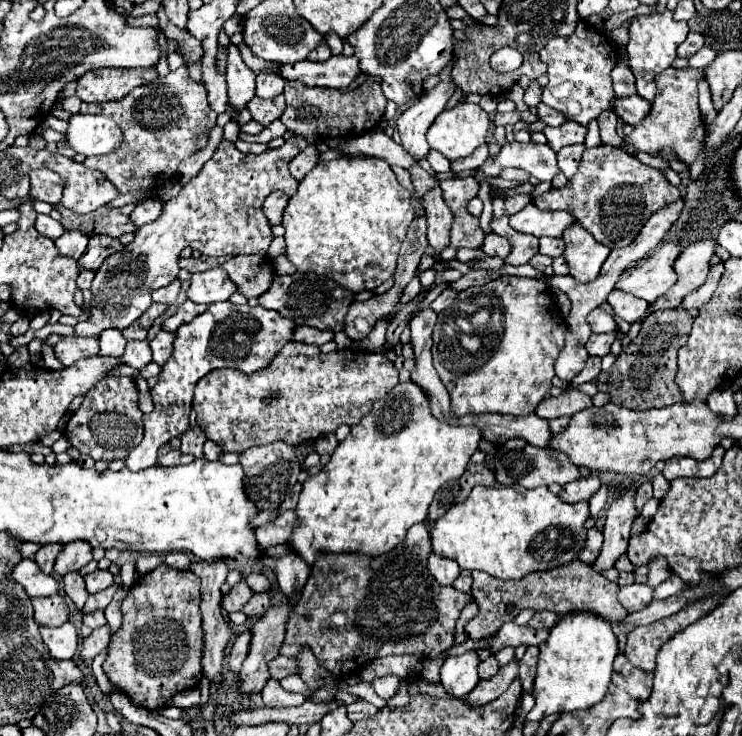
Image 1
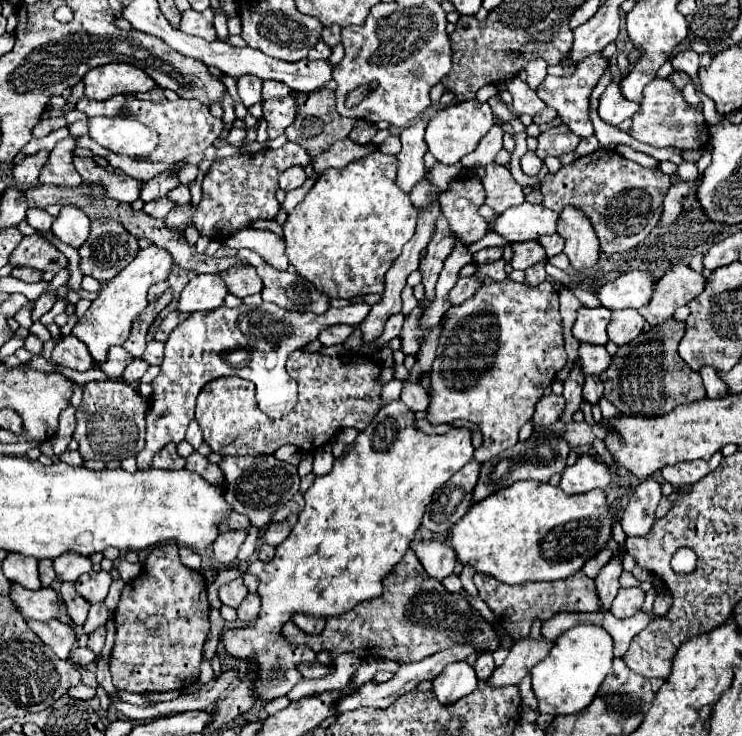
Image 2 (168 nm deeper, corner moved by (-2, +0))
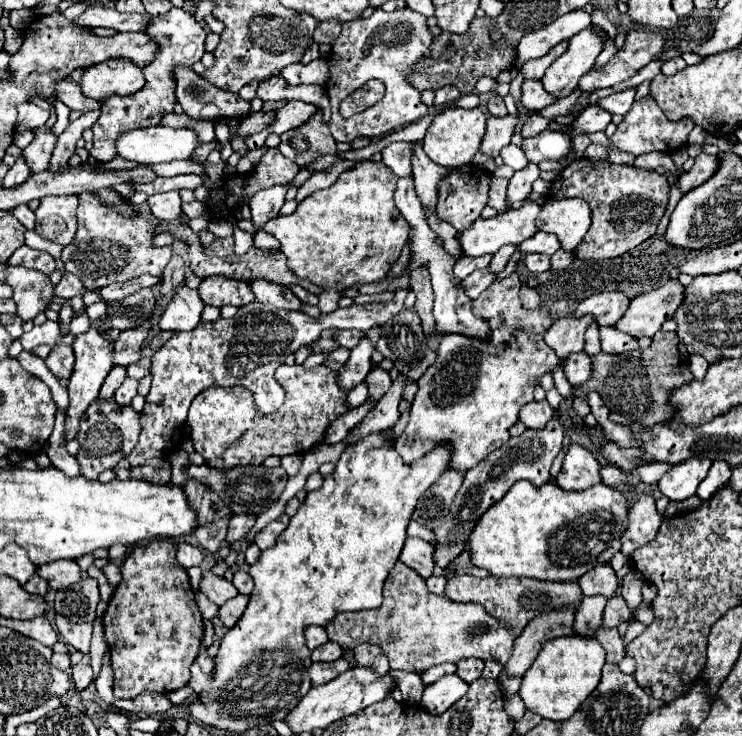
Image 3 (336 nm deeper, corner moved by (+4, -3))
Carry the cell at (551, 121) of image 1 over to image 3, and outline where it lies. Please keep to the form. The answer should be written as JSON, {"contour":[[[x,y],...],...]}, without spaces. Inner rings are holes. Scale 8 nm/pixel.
{"contour":[[[533,114],[525,124],[523,124],[523,130],[521,130],[521,136],[523,138],[529,138],[529,136],[535,136],[539,132],[543,132],[545,128],[549,126],[549,118],[541,118],[537,114]]]}

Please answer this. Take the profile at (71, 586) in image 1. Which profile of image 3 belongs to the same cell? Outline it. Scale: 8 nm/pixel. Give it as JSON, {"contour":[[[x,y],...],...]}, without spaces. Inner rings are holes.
{"contour":[[[57,614],[55,616],[57,630],[61,634],[61,640],[81,652],[89,652],[89,642],[91,642],[91,624],[73,624],[67,616]]]}

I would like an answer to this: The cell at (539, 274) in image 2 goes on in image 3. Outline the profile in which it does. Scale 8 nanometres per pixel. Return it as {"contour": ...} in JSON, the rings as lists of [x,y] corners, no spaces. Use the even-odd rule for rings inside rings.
{"contour":[[[527,282],[521,284],[521,302],[525,308],[537,308],[541,304],[537,288],[531,288]]]}

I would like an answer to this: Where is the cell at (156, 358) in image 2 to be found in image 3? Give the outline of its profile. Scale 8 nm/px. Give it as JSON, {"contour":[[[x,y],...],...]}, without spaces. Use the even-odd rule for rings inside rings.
{"contour":[[[141,358],[139,362],[133,362],[127,366],[127,376],[141,380],[145,374],[149,374],[149,370],[151,370],[151,358]]]}

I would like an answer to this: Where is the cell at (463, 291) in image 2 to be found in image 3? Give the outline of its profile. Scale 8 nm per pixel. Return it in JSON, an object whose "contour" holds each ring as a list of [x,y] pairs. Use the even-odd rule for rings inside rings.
{"contour":[[[483,268],[483,270],[479,270],[479,272],[473,272],[473,274],[469,274],[467,278],[463,278],[461,280],[461,286],[465,288],[465,294],[471,298],[471,300],[475,300],[485,288],[489,288],[489,284],[495,280],[495,274],[491,274],[487,268]]]}

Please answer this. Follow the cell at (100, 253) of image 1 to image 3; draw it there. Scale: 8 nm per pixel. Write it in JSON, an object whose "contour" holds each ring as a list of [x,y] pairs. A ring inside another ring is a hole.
{"contour":[[[83,192],[79,196],[79,208],[77,208],[77,220],[79,230],[69,246],[63,248],[63,262],[65,268],[75,274],[87,290],[95,290],[113,282],[127,282],[141,274],[153,274],[161,276],[167,262],[171,260],[171,246],[155,248],[153,238],[153,218],[149,216],[147,204],[141,204],[135,208],[137,218],[125,220],[117,210],[111,210],[107,206],[101,206],[99,200]]]}

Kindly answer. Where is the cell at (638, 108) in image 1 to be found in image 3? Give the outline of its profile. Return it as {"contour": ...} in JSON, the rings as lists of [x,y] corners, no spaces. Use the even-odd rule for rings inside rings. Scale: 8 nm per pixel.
{"contour":[[[589,104],[573,122],[573,132],[571,136],[577,134],[591,134],[591,132],[601,132],[607,128],[611,122],[611,112],[605,112],[599,104]]]}

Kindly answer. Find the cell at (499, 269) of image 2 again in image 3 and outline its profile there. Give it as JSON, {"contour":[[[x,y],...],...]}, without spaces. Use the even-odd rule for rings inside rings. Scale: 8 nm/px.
{"contour":[[[513,244],[499,248],[499,250],[493,254],[493,258],[491,258],[491,264],[489,264],[489,272],[493,272],[493,274],[499,274],[499,272],[503,272],[513,252],[515,252],[515,246],[513,246]]]}

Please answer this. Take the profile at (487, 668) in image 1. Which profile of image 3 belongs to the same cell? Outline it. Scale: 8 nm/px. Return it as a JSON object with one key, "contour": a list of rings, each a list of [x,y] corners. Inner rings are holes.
{"contour":[[[467,658],[467,660],[461,660],[457,662],[457,676],[463,678],[465,682],[473,682],[477,678],[481,678],[481,672],[483,672],[483,662],[477,660],[477,658]]]}

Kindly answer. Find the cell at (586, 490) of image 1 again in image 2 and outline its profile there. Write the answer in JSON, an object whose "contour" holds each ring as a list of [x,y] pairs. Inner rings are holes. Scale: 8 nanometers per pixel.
{"contour":[[[581,455],[575,465],[565,467],[559,487],[567,495],[579,495],[591,489],[605,489],[609,483],[611,483],[609,467],[591,455]]]}

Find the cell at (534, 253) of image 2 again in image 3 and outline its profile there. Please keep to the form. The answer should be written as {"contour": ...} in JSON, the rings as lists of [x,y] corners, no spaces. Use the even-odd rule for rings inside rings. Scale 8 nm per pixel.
{"contour":[[[525,254],[523,262],[525,262],[527,270],[533,272],[533,274],[543,274],[545,270],[549,270],[549,256],[541,256],[541,254]]]}

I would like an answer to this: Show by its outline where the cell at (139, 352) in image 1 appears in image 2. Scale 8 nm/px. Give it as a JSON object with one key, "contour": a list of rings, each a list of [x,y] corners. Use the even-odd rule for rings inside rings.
{"contour":[[[133,359],[133,363],[131,365],[127,365],[127,369],[125,369],[125,373],[123,373],[123,383],[125,385],[133,385],[133,383],[137,383],[141,377],[143,377],[143,373],[147,371],[147,363],[143,363],[141,359]]]}

